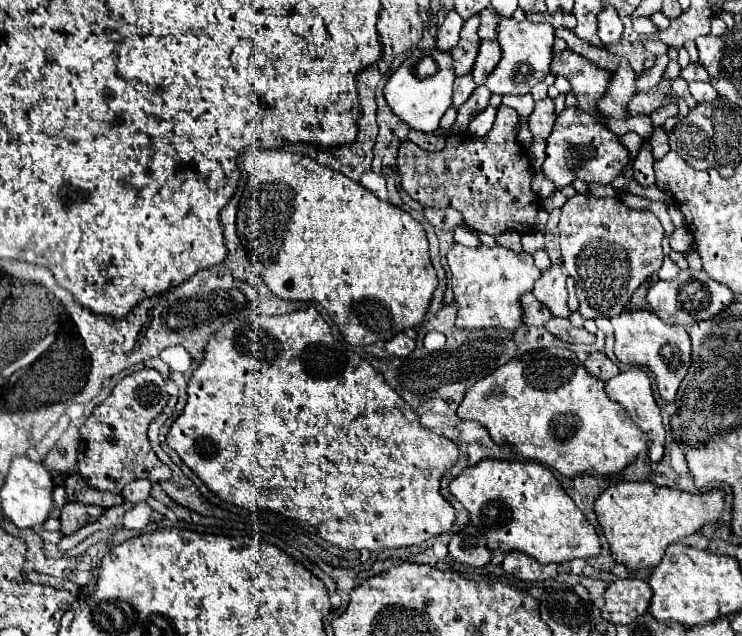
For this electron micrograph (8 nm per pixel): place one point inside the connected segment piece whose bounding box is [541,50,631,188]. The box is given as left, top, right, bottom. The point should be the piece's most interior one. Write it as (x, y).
(581, 145)

